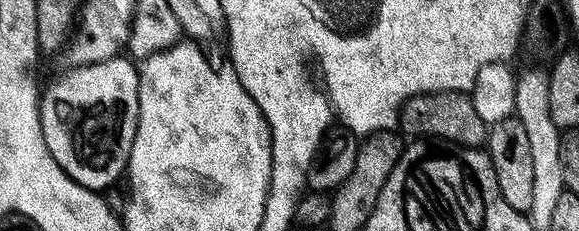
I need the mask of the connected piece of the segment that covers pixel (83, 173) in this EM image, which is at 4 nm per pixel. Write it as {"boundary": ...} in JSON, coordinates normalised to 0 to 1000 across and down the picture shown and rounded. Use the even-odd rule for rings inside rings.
{"boundary":[[[202,242],[171,273],[152,277],[150,286],[130,286],[112,307],[116,320],[102,329],[95,355],[78,359],[66,429],[66,481],[69,485],[71,563],[76,571],[76,623],[90,658],[92,688],[104,710],[111,745],[131,797],[138,797],[154,823],[181,827],[181,805],[190,805],[200,784],[207,753],[216,758],[225,714],[225,667],[228,658],[228,606],[235,589],[235,537],[238,532],[238,286],[223,247]]]}

